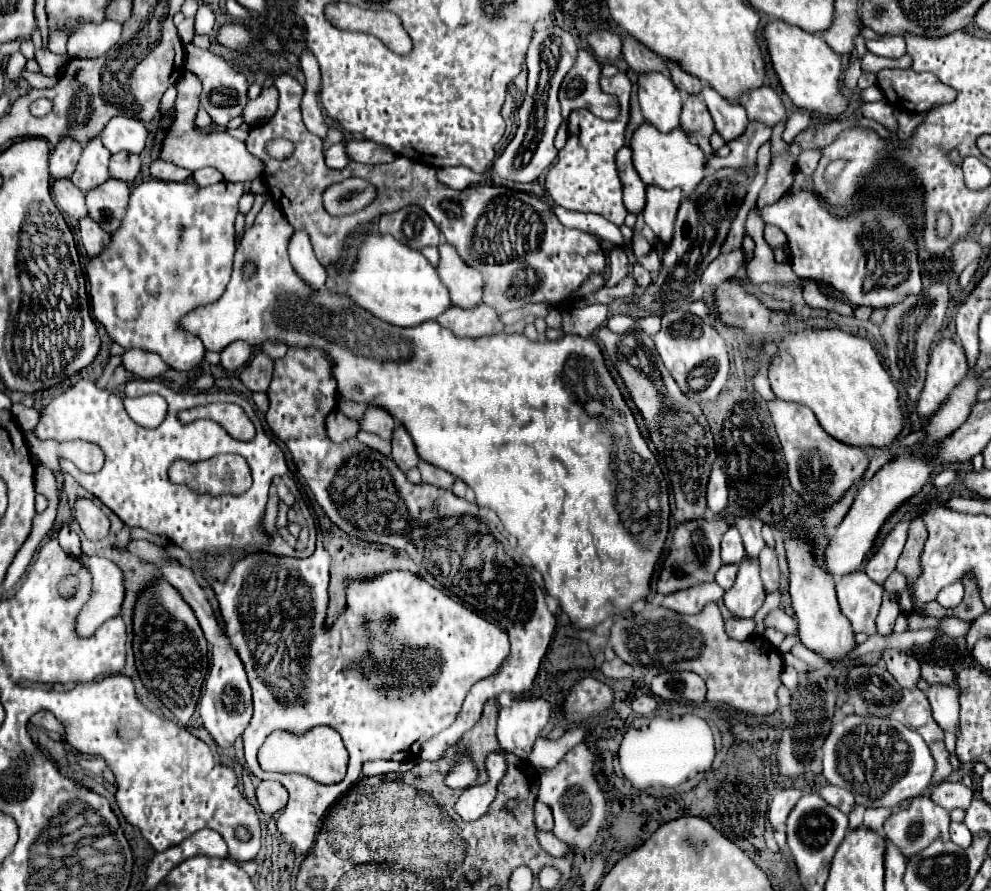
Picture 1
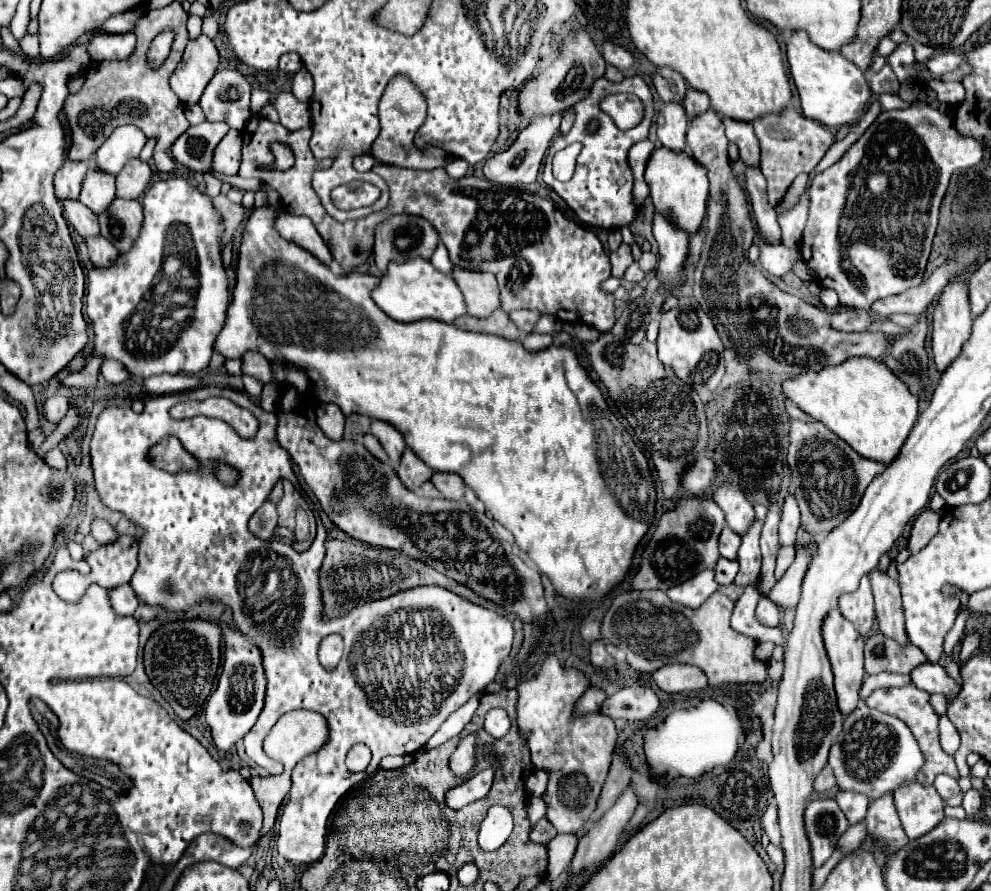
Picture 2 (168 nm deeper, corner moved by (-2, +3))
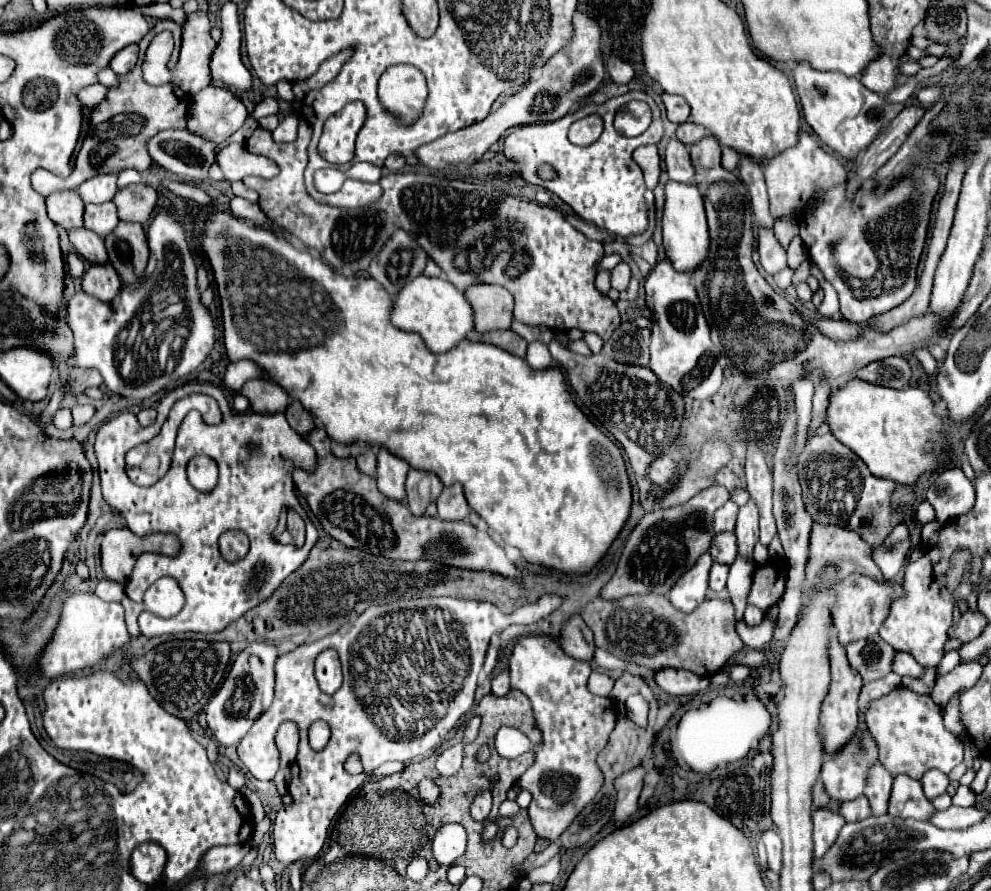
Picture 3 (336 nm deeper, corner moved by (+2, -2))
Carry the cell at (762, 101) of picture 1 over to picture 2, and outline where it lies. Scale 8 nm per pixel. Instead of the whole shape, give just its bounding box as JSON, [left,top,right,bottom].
[753,107,835,205]

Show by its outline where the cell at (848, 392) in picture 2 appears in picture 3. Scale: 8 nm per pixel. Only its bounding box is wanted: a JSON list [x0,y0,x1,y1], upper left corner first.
[827,378,947,484]

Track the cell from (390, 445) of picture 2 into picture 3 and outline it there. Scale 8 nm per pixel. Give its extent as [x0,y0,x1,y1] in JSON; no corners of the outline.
[377,448,409,502]

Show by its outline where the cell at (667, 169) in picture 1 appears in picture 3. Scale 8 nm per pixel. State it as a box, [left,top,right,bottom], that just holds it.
[661,180,709,272]

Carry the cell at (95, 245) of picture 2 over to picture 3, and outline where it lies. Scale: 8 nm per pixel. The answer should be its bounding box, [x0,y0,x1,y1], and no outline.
[81,262,121,302]

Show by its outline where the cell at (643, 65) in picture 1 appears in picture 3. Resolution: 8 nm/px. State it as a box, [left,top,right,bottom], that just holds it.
[661,92,689,124]

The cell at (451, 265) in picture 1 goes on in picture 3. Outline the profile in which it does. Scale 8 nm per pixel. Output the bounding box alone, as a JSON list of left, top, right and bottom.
[463,284,513,332]

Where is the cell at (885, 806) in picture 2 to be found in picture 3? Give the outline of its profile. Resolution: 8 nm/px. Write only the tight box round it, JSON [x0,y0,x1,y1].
[865,764,893,816]

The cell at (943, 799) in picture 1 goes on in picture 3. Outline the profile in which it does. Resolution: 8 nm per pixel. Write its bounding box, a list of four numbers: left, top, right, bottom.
[921,770,949,800]

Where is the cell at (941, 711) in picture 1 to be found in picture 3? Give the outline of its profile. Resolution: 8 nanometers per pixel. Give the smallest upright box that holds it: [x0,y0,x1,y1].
[895,652,925,678]

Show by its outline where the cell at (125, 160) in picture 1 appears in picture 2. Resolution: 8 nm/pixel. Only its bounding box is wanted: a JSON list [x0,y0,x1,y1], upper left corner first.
[117,159,153,199]

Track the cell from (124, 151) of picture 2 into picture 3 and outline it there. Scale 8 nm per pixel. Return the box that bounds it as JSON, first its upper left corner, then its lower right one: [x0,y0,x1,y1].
[79,172,117,204]

